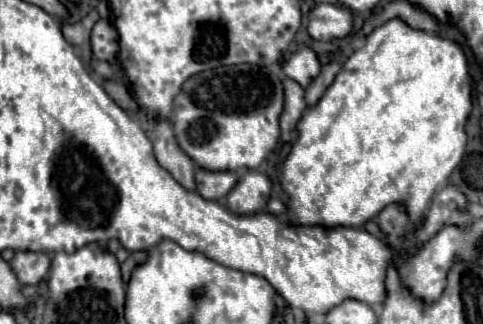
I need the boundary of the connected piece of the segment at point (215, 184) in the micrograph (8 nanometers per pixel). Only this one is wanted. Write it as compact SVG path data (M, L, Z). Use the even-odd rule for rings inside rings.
M200 167L196 169L196 191L210 201L222 201L236 185L236 181L236 171L206 171Z

